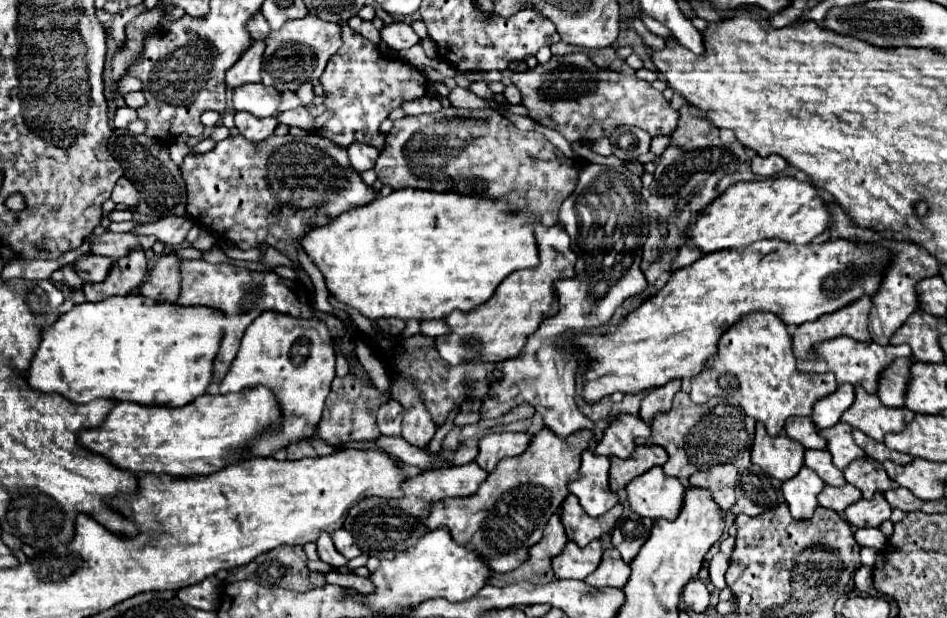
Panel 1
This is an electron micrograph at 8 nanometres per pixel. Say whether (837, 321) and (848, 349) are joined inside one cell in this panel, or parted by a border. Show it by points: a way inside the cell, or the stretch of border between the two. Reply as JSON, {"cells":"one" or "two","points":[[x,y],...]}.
{"cells":"two","points":[[797,359],[807,360],[811,358],[811,349],[816,344],[837,338],[838,336],[846,335],[860,342],[871,341]]}

